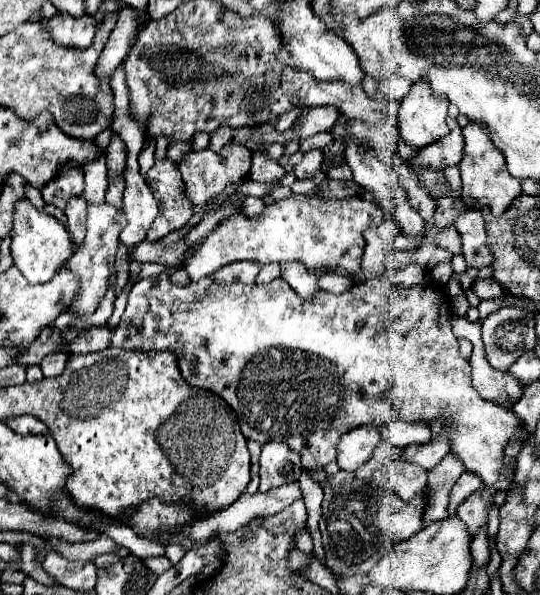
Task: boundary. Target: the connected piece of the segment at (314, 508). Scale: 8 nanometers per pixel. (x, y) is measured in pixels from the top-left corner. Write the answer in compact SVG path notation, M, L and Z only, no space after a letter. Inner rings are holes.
M305 469L302 471L298 483L308 512L307 527L313 540L314 552L321 564L326 567L326 553L322 546L321 533L319 531L319 520L322 516L323 489L319 484L314 483L311 473Z

